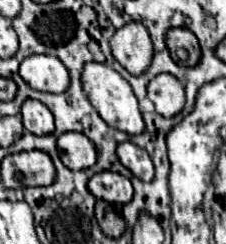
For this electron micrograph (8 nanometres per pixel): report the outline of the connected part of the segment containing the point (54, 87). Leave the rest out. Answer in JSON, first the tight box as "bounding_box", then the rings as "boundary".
{"bounding_box":[21,54,69,92],"boundary":[[[33,54],[21,62],[21,78],[41,92],[65,92],[69,88],[69,70],[57,56]]]}

